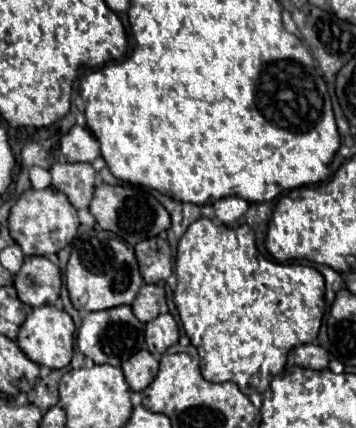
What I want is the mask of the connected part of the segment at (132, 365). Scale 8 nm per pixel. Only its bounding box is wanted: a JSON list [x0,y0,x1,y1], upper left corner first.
[122,350,158,392]

